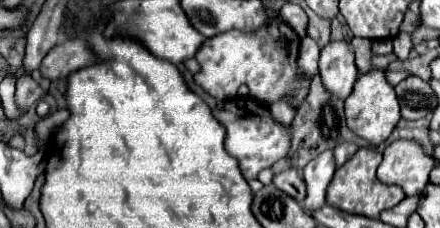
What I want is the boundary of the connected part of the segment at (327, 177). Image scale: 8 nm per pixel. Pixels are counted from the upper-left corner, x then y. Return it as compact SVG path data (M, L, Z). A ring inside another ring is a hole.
M331 149L317 155L317 159L305 165L303 175L307 183L307 197L303 205L307 211L313 211L325 205L325 191L327 191L327 185L331 183L333 173L335 173L335 159Z

